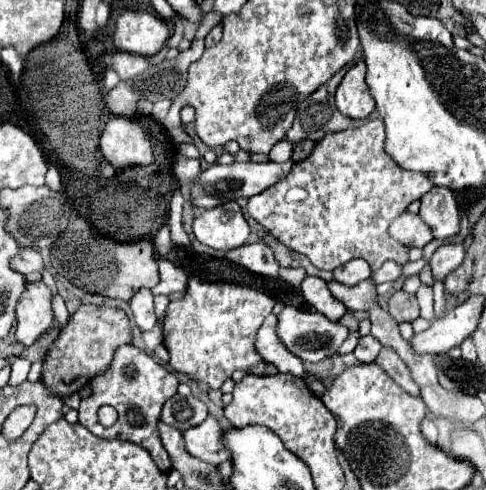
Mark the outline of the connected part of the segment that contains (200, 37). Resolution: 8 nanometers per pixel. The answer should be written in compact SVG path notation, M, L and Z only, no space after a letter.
M209 10L203 20L201 20L201 26L197 28L197 34L191 42L191 48L185 50L185 52L179 52L177 58L173 60L165 60L161 62L161 66L153 66L149 68L145 74L141 74L141 78L133 78L129 82L119 82L107 96L105 96L105 104L109 108L111 114L115 116L131 116L135 114L135 102L137 100L151 100L151 102L157 102L157 100L163 100L163 98L175 98L183 88L185 88L185 74L187 74L187 68L201 58L203 50L205 50L205 36L211 32L213 26L221 24L221 14L217 14L215 10Z

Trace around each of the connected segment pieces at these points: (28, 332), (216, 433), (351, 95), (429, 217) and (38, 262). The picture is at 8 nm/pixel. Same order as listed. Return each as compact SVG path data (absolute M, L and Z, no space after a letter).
M25 282L25 294L17 302L17 340L23 346L31 346L41 334L45 334L53 322L51 290L45 282Z
M209 416L203 424L183 432L187 452L199 460L219 466L221 462L229 460L229 450L223 446L223 434L225 428L219 424L219 420L215 416Z
M363 58L349 68L337 86L337 108L349 118L367 118L375 110L373 96L369 94L369 86L365 82L365 62Z
M433 186L421 198L421 218L431 226L434 238L454 237L461 228L461 216L457 208L457 200L449 188Z
M23 248L23 250L13 258L11 266L13 266L13 270L17 270L19 274L27 276L27 274L31 274L31 272L41 272L41 268L43 268L43 258L41 258L41 254L39 254L37 250L33 250L33 248Z

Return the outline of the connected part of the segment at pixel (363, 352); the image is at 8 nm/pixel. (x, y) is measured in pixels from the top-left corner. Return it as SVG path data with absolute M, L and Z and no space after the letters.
M361 338L355 348L355 358L359 362L375 362L379 350L381 350L381 344L375 338Z

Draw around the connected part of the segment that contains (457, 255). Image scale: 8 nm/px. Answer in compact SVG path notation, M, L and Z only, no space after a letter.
M445 244L437 248L429 261L433 277L443 282L446 276L463 262L463 258L465 250L461 244Z

